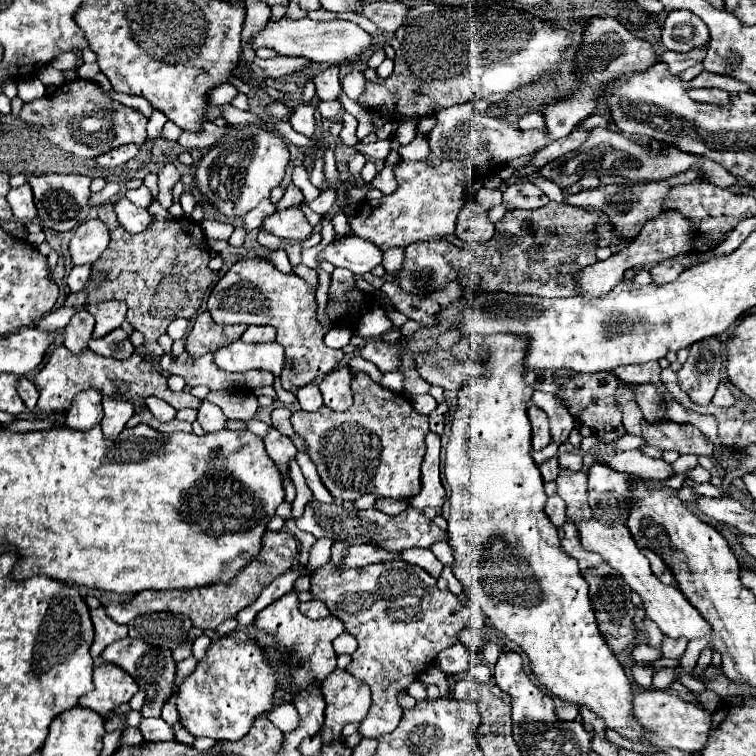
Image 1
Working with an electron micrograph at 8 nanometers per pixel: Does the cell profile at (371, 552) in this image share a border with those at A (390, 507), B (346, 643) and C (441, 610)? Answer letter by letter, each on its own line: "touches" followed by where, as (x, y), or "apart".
A: apart
B: apart
C: touches (368, 564)

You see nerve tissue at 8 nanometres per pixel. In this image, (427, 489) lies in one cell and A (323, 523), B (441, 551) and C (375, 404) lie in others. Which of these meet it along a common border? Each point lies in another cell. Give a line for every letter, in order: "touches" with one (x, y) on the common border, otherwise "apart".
A: touches (415, 508)
B: apart
C: touches (420, 466)

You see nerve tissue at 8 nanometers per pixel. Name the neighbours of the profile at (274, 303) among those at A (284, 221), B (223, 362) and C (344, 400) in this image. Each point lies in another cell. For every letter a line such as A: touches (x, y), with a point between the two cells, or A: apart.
A: apart
B: touches (284, 356)
C: touches (327, 373)

